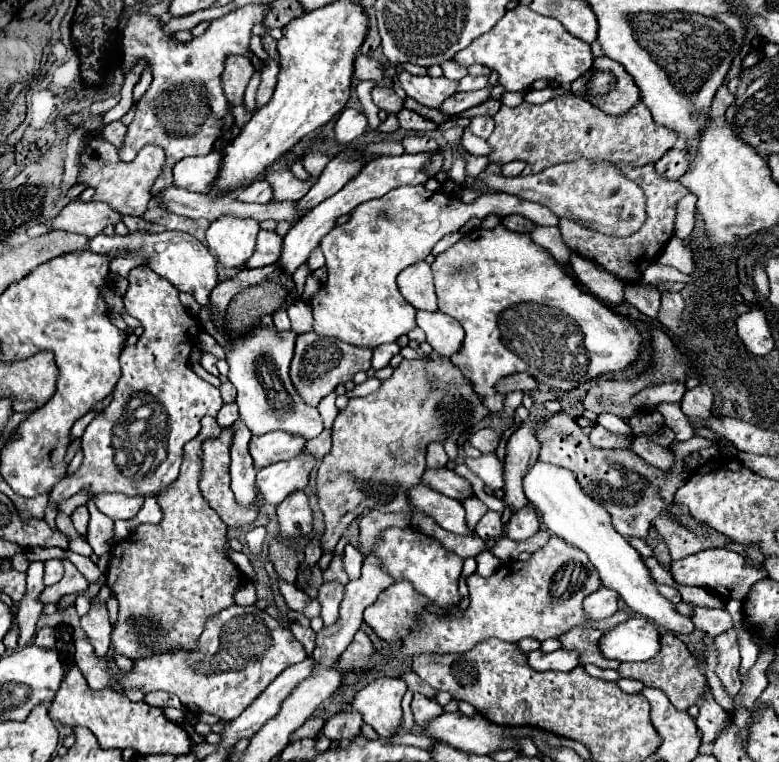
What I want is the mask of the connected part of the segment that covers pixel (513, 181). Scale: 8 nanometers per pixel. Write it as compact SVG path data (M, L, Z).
M580 160L572 164L558 164L530 176L506 178L496 174L482 174L480 178L492 190L538 202L542 206L548 206L558 218L580 222L582 226L588 226L602 234L628 236L634 234L644 222L644 192L636 182L622 176L620 170L608 162Z

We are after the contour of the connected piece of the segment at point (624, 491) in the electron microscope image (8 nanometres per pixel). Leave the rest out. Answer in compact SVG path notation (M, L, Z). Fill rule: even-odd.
M554 414L550 418L544 418L542 422L536 422L536 426L540 430L542 442L540 460L572 470L580 486L584 486L584 492L606 506L606 510L612 516L614 528L622 536L646 538L654 518L660 516L660 512L674 500L674 492L688 478L688 472L668 476L664 470L654 468L632 450L594 448L588 442L588 430L580 428L566 414Z

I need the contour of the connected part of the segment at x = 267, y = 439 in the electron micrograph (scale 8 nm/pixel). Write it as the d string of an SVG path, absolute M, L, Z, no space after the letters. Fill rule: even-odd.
M268 432L262 436L252 436L248 450L254 460L254 468L264 468L282 460L294 458L304 446L304 438L294 438L284 432Z

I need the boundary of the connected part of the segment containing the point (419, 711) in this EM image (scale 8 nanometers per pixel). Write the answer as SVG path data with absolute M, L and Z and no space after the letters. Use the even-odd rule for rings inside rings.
M414 694L412 712L414 712L414 722L424 724L426 720L434 718L436 714L442 714L442 706L436 700L430 700L430 698L422 696L422 694Z

